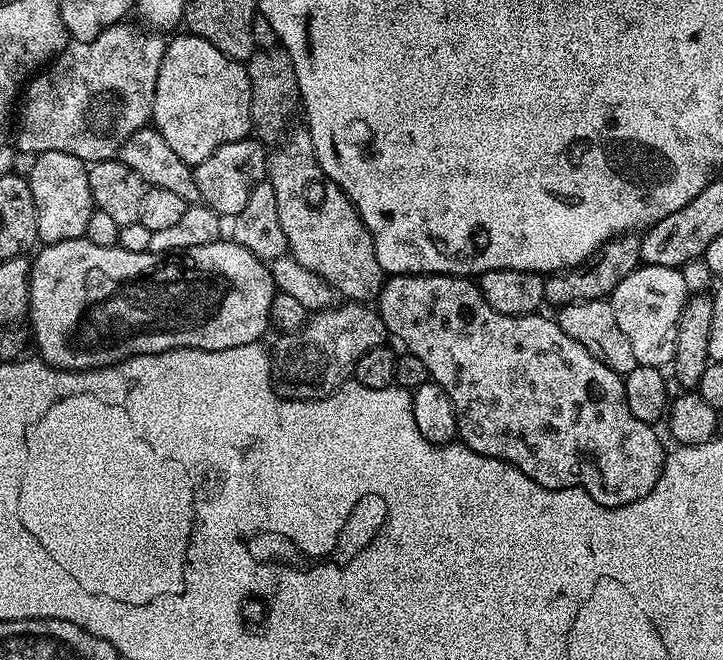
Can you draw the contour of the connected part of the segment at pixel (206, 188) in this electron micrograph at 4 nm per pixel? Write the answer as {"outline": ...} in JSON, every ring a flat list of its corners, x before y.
{"outline":[[245,138,218,146,210,158,192,168,192,177,198,186,200,200,222,218,237,216,246,207,256,186,265,183,268,174,268,157,265,145,256,138]]}

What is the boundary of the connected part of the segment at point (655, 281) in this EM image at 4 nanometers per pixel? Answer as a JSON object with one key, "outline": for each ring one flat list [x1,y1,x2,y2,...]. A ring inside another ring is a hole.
{"outline":[[645,264,632,271,615,287,610,303,618,326,630,340,637,364,659,369,671,365,677,342,677,322,689,295,681,269]]}

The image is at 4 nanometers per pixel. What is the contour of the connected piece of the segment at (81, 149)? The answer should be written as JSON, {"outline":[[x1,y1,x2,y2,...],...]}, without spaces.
{"outline":[[128,23,110,26,90,42,72,40,43,71,27,81,22,92,24,109,20,112,20,133,16,136,15,144,21,153,39,154,62,150,62,154,74,154,74,158,88,164,97,164,100,160,117,159,121,146,137,130,149,127,166,40,160,37,163,35,159,31,144,26,135,28]]}

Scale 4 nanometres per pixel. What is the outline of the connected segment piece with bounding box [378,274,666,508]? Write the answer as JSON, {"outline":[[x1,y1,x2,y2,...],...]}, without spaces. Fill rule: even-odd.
{"outline":[[409,274,407,276,388,276,384,281,378,297,378,311,382,322,386,326,389,337,398,339,404,343,403,347,414,358,419,358,426,366,429,377,446,394,452,403,452,409,456,412,456,430,459,439,470,450,474,450,483,456,489,456,495,460,505,460,507,464,514,465,526,478,538,482,544,488,581,488,594,502,598,502,607,508,626,506,630,502,638,502,658,482,658,478,664,469,664,457,666,447,660,441,657,429,646,422,638,422,634,414,630,414,630,406,626,404,626,390,624,389,624,376,621,373,610,370,586,346,578,346,570,334,566,334,556,325,555,319,544,317,544,314,531,316,507,316,498,310,494,310,485,302,479,287,471,279,462,276,434,276,431,274]]}

